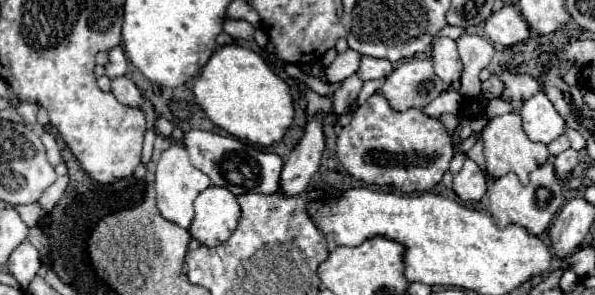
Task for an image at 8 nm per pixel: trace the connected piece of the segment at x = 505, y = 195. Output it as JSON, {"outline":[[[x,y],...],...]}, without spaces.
{"outline":[[[562,134],[557,140],[548,145],[549,158],[541,168],[533,170],[529,174],[529,184],[523,186],[517,178],[517,174],[505,174],[497,180],[493,180],[491,184],[491,190],[489,190],[489,212],[495,220],[495,224],[499,228],[505,228],[507,224],[519,224],[523,228],[527,228],[531,234],[543,234],[553,218],[557,216],[559,208],[563,206],[563,184],[561,180],[555,176],[555,170],[553,163],[557,155],[567,150],[570,147],[570,143],[565,134]]]}

